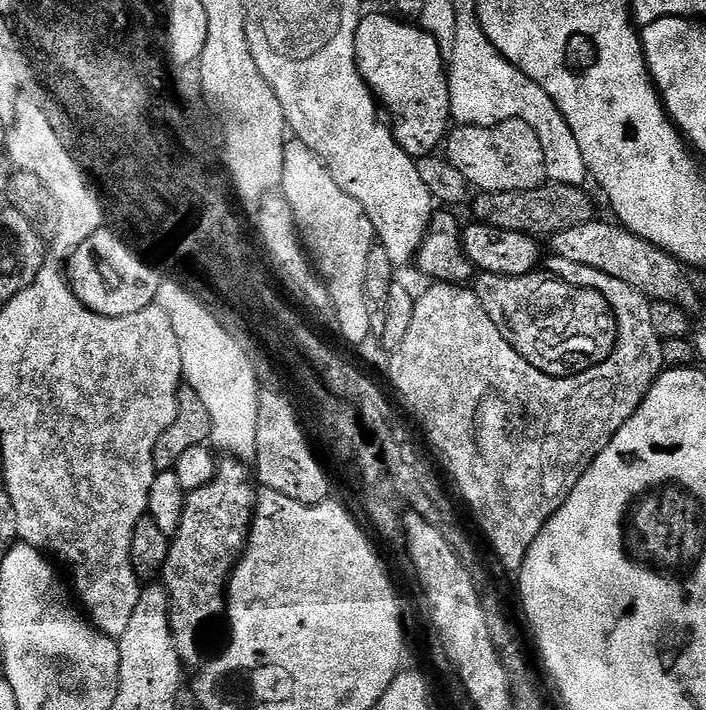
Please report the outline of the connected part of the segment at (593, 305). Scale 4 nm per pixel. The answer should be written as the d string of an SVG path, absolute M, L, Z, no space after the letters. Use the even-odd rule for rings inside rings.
M480 272L474 280L474 291L486 314L490 314L494 326L503 329L514 350L547 376L576 376L584 373L607 360L619 340L617 321L602 294L592 289L574 287L545 273L503 276Z

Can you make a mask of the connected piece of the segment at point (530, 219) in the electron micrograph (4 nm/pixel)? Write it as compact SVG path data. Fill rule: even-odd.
M550 182L534 190L479 193L478 198L475 197L472 202L475 214L473 217L492 228L551 238L562 230L582 225L595 217L594 204L584 191L583 187Z

